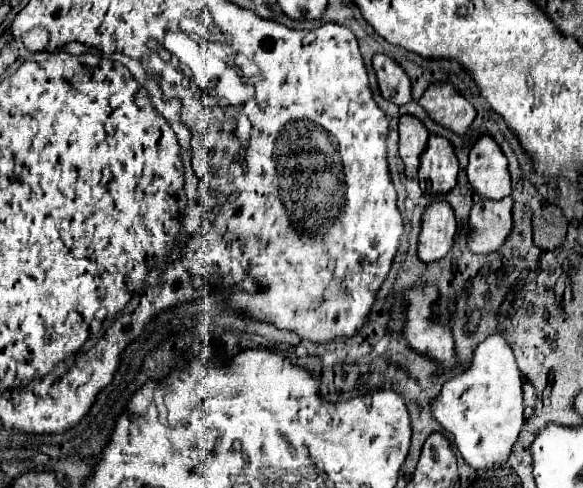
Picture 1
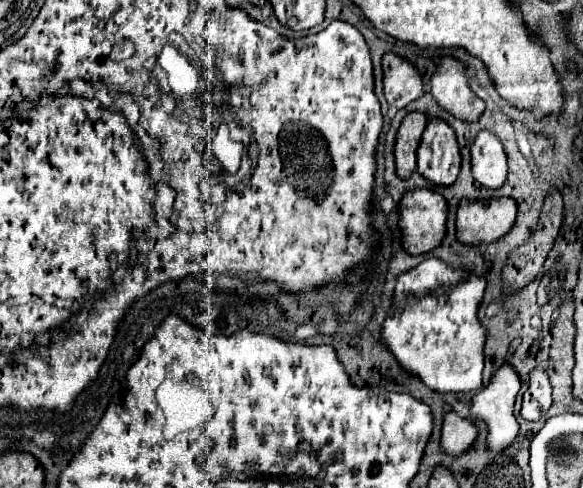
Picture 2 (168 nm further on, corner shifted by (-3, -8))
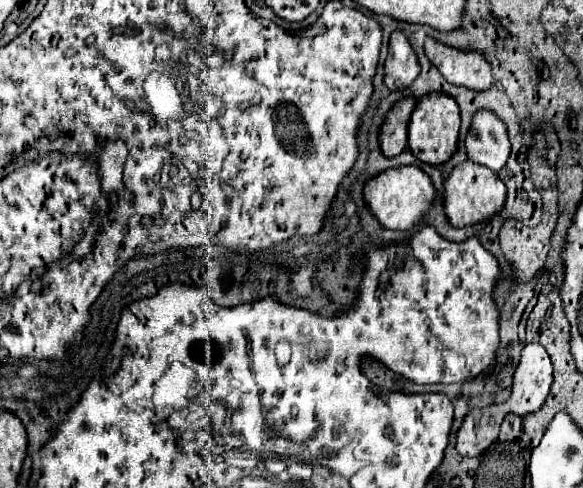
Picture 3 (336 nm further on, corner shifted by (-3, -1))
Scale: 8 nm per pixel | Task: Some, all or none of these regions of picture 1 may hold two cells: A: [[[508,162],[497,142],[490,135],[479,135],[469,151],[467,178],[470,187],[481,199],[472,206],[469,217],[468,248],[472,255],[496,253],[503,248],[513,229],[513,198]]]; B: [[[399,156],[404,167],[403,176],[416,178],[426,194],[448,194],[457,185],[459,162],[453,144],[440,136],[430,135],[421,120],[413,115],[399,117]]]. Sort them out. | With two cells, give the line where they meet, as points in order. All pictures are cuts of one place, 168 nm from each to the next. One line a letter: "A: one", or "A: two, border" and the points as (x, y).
A: two, border (510, 197), (495, 199), (481, 199)
B: two, border (430, 135), (419, 158), (417, 176)

